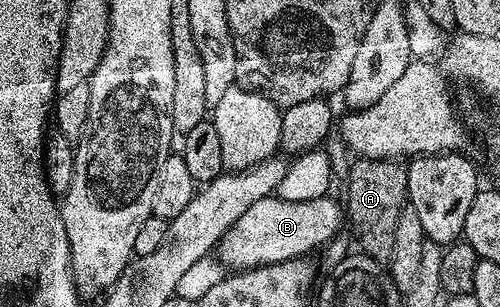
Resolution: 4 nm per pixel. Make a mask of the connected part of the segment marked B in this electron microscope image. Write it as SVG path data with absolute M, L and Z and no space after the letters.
M277 196L256 200L254 204L230 228L216 247L217 257L223 267L234 272L255 270L257 266L271 266L277 262L287 262L293 258L305 259L313 250L321 248L325 242L330 242L338 234L338 229L344 226L344 210L341 205L333 202L333 197L313 198L289 202Z

